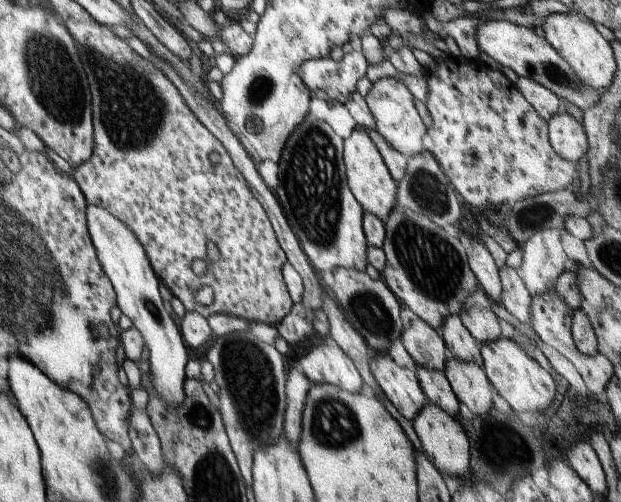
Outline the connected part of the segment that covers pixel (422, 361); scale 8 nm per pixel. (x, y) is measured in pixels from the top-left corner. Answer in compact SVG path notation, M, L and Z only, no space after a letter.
M408 307L402 315L410 319L410 325L403 329L401 336L402 345L410 357L420 367L444 372L449 354L441 335Z

